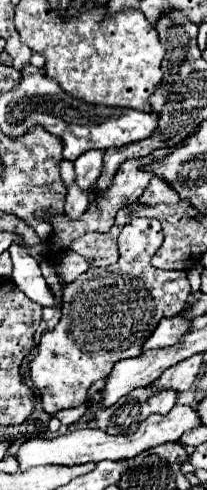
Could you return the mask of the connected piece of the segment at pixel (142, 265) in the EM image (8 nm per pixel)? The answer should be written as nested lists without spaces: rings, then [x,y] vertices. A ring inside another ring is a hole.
[[[132,219],[118,236],[119,259],[106,269],[90,267],[84,275],[80,275],[74,283],[64,287],[64,309],[60,323],[52,331],[44,331],[42,339],[38,343],[38,355],[30,363],[30,375],[34,381],[34,387],[40,391],[42,407],[46,413],[54,415],[58,409],[66,407],[78,407],[86,401],[86,391],[94,381],[106,379],[112,365],[124,357],[136,357],[142,353],[144,341],[154,333],[158,321],[162,317],[172,317],[180,313],[184,307],[188,295],[190,295],[190,283],[186,279],[184,271],[160,271],[150,265],[152,253],[162,245],[162,233],[160,223],[156,219]],[[130,243],[146,243],[150,245],[152,253],[136,255]]]

